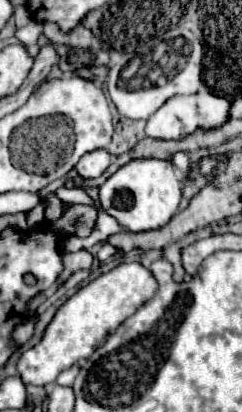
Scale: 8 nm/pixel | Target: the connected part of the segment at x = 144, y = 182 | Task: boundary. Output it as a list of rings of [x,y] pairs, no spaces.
[[[138,158],[124,164],[100,186],[100,206],[106,214],[114,216],[126,230],[142,232],[164,226],[176,212],[182,198],[182,184],[170,160]]]

